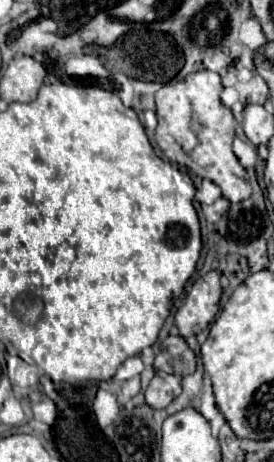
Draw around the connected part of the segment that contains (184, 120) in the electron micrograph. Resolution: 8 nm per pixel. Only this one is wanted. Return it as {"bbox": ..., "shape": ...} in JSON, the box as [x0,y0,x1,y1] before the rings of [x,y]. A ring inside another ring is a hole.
{"bbox":[156,70,250,202],"shape":[[[200,70],[182,80],[167,82],[156,92],[156,142],[160,150],[176,164],[190,168],[194,174],[212,180],[220,186],[224,198],[240,202],[250,196],[248,174],[232,152],[234,116],[220,100],[220,76],[210,70]]]}

